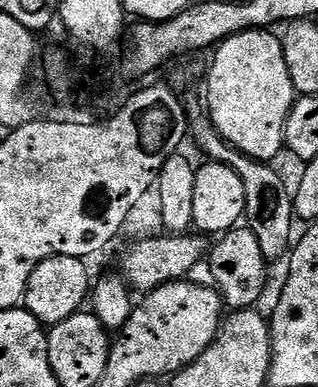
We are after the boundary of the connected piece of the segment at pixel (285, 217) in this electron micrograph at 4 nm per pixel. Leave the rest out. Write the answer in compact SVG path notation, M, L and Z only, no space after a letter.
M193 113L190 118L190 138L196 141L196 146L205 155L205 159L221 162L223 166L234 168L242 180L242 188L246 188L246 226L254 232L259 246L262 248L262 256L270 264L287 259L294 245L294 234L292 238L292 222L297 221L295 208L293 206L293 195L290 186L280 179L280 174L275 170L275 165L267 162L259 162L242 152L238 152L233 146L224 141L224 137L214 128L211 118L207 113Z

